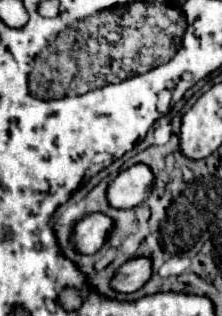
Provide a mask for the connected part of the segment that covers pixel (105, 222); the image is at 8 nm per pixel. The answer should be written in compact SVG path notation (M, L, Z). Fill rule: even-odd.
M102 212L88 214L74 228L76 250L82 254L98 252L106 244L108 236L112 232L112 226L114 226L114 220L110 216L106 216Z

